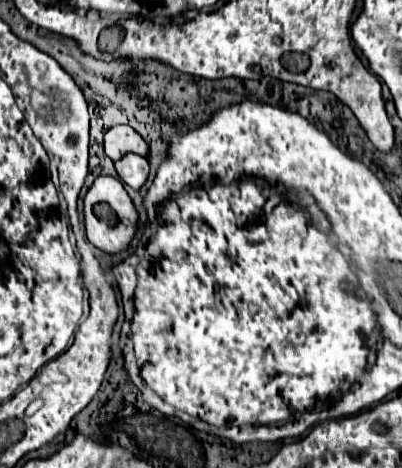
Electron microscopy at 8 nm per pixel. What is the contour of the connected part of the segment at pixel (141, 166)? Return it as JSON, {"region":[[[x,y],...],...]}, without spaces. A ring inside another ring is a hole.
{"region":[[[129,152],[121,160],[115,162],[115,170],[125,184],[139,190],[149,176],[149,162],[147,162],[147,158]]]}

